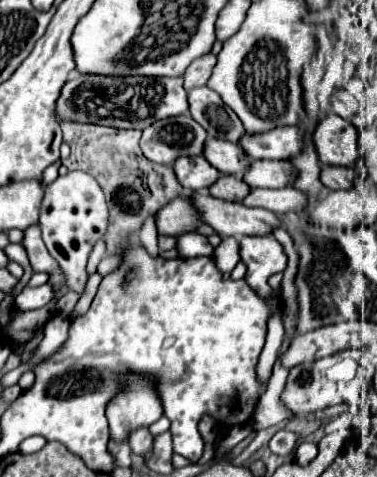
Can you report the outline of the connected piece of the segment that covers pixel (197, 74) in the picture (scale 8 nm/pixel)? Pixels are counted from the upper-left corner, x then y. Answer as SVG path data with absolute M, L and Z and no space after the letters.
M206 53L206 55L202 55L200 59L194 59L194 61L190 63L190 67L186 69L186 73L184 73L184 89L190 91L192 87L206 85L206 81L208 81L210 75L212 75L214 63L216 63L214 53Z

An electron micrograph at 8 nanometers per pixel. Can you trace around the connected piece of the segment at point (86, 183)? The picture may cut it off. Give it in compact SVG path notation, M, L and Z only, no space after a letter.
M70 171L64 177L58 177L54 183L46 185L46 195L42 199L40 211L40 229L42 239L50 251L50 255L58 261L64 273L64 287L78 295L84 293L86 287L86 261L94 243L104 237L108 227L108 207L98 187L98 181L84 171Z

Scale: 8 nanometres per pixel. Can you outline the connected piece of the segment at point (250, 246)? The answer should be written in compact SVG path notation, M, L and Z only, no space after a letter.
M256 235L256 237L242 237L240 239L240 255L242 261L248 265L244 275L246 283L262 297L270 297L272 289L268 287L266 279L272 273L284 271L288 257L282 245L272 235Z

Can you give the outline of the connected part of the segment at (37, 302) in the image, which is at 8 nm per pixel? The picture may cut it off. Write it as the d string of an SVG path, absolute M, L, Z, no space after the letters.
M50 283L38 285L38 287L24 287L20 291L20 295L16 297L16 307L20 311L32 311L32 309L40 309L44 305L48 305L54 299L54 287Z

